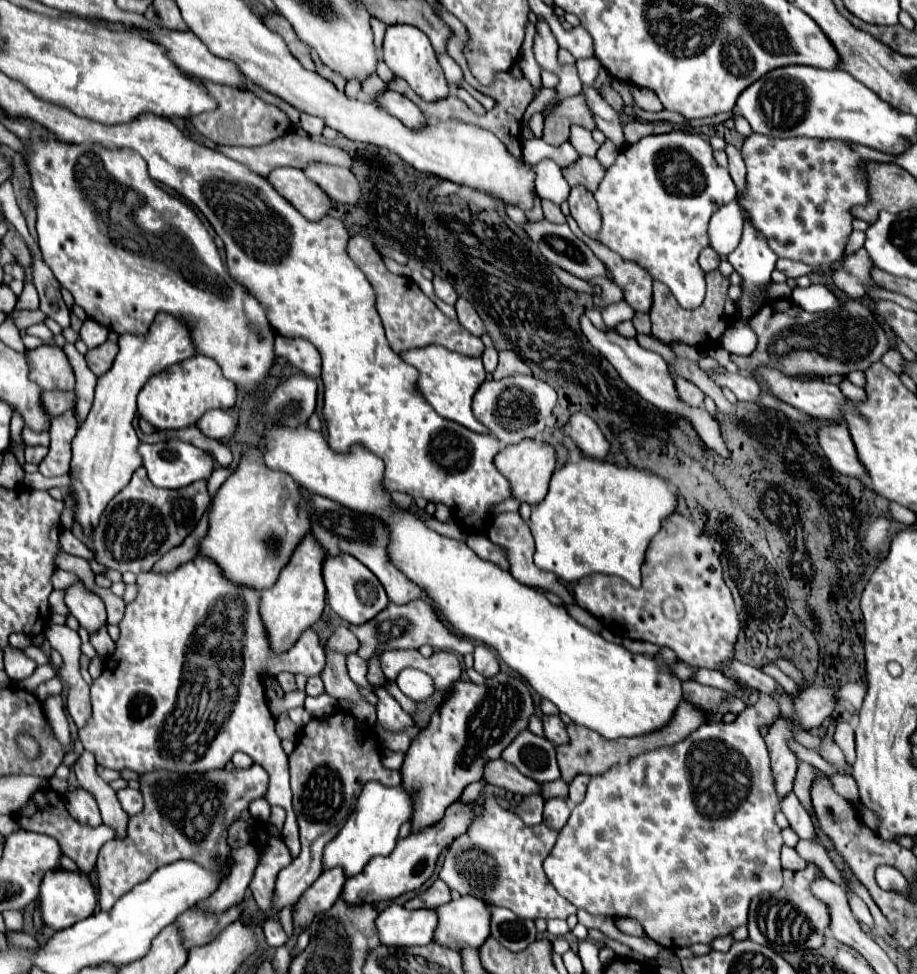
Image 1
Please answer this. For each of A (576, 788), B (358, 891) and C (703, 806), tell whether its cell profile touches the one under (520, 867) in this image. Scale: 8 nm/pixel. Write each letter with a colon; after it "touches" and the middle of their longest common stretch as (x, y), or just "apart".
A: apart
B: touches (462, 834)
C: touches (549, 879)

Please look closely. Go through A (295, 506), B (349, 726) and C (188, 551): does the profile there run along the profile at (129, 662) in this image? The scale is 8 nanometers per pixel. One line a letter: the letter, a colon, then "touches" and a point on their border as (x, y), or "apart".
A: touches (225, 575)
B: touches (292, 807)
C: touches (176, 568)

